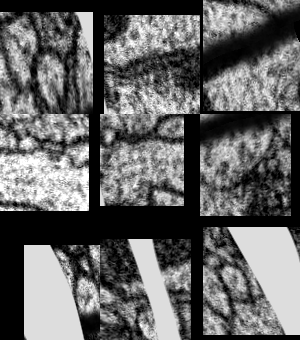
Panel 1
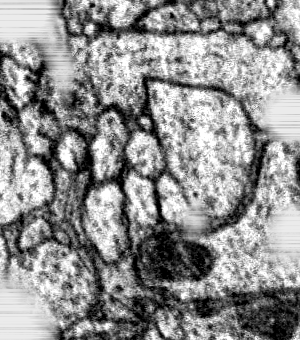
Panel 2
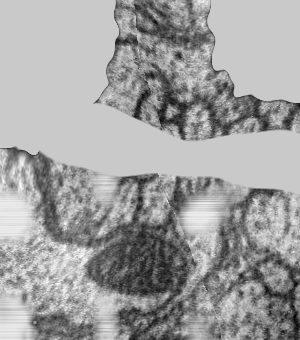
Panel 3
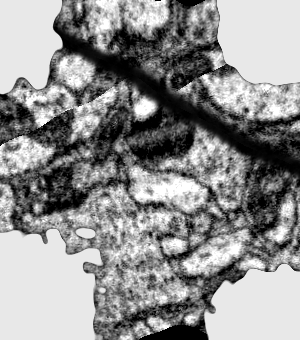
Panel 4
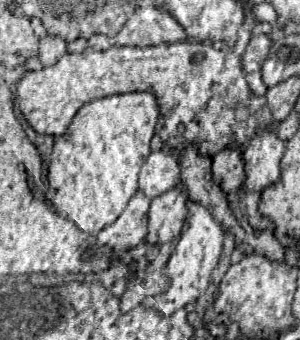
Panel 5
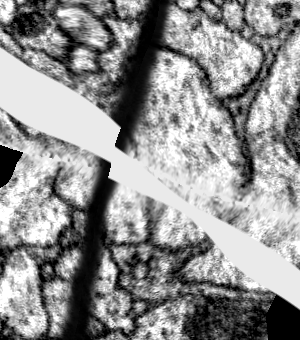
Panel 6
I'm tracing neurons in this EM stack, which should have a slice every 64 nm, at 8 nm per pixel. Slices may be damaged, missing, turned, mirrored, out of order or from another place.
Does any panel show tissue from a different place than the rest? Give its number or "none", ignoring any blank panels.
4

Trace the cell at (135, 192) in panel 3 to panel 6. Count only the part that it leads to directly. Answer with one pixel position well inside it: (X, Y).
(183, 228)

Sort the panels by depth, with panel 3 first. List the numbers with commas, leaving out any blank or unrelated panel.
3, 1, 2, 5, 6

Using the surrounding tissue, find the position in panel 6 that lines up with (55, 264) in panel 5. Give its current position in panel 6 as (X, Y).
(215, 280)

